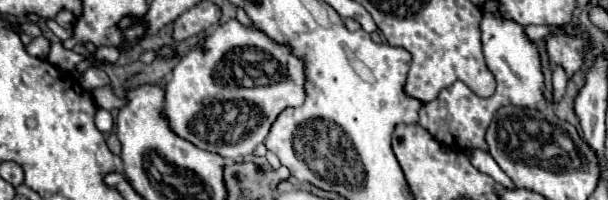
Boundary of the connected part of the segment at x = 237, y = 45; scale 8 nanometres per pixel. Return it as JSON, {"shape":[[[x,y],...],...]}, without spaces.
{"shape":[[[236,19],[218,25],[202,43],[202,47],[190,49],[174,67],[172,79],[164,85],[162,115],[176,135],[192,145],[218,153],[220,157],[238,159],[250,155],[258,143],[262,143],[278,117],[286,107],[298,107],[304,103],[304,71],[302,61],[292,55],[286,45],[276,45],[264,33],[254,27],[242,27]]]}

